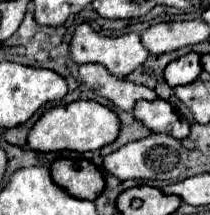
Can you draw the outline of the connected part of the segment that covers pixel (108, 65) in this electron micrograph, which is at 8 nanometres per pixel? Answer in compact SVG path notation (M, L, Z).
M81 23L69 41L69 57L77 65L99 63L115 77L125 77L149 57L149 51L141 45L137 33L103 37L87 23Z

